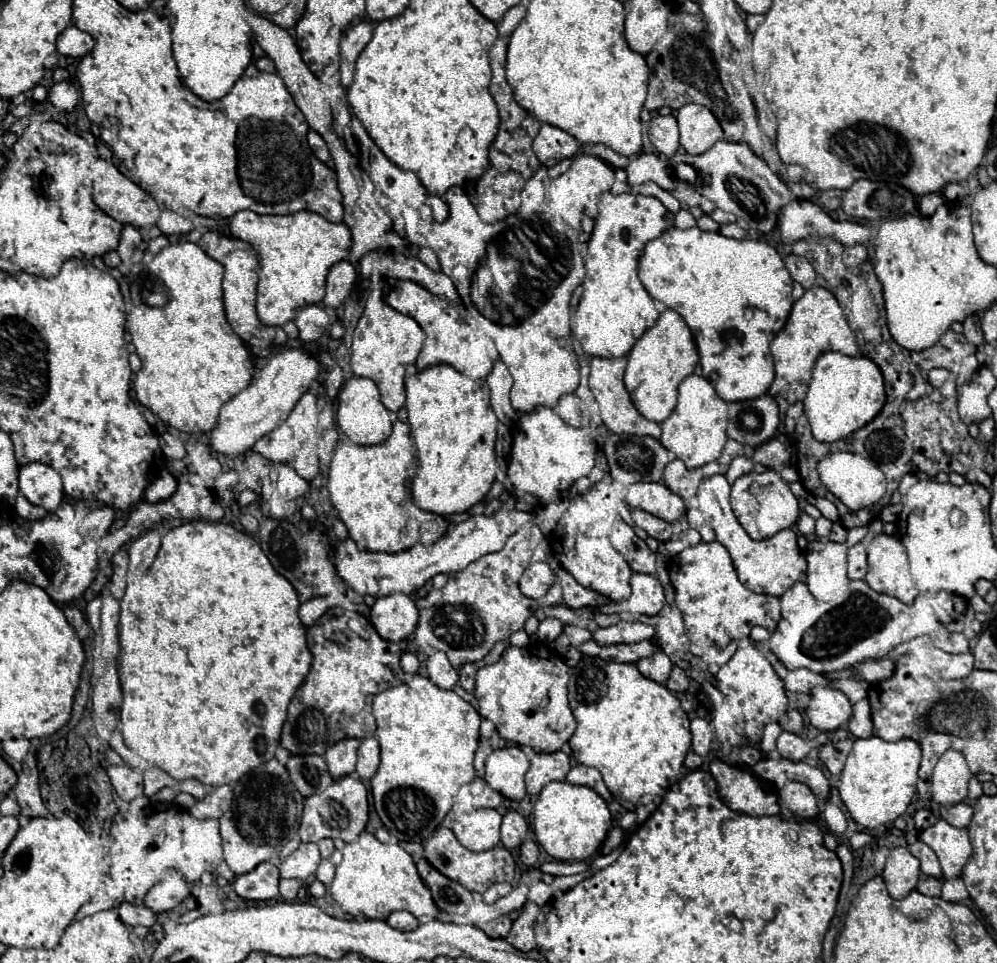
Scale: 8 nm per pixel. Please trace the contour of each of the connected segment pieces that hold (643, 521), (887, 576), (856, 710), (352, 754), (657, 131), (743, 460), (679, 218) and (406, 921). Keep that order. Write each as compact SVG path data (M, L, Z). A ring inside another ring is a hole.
M633 511L633 521L639 529L643 529L649 537L657 539L657 541L669 541L673 537L673 529L671 529L671 523L667 521L661 521L659 517L655 515L649 515L645 511Z
M877 535L867 549L867 583L877 593L887 593L909 603L909 559L899 539Z
M863 699L859 703L853 705L851 717L849 717L849 733L855 739L861 737L871 737L873 735L873 723L871 723L871 715L869 715L869 701Z
M345 739L335 743L333 747L327 749L325 753L325 761L329 767L329 775L333 779L341 779L345 775L353 775L355 773L355 763L357 763L357 747L359 743L355 743L357 739Z
M657 115L647 123L647 133L651 139L651 145L671 159L677 149L679 149L679 129L677 129L677 119L673 115Z
M735 457L727 469L727 479L729 483L735 483L735 479L739 479L741 475L749 473L753 469L753 461L749 457Z
M681 209L681 211L675 215L675 227L679 227L679 229L695 227L695 219L693 219L693 215L689 213L689 209Z
M395 911L395 913L391 913L389 919L387 919L387 923L393 925L395 929L401 929L401 931L409 931L409 929L415 929L419 925L419 921L411 913L407 913L407 911Z

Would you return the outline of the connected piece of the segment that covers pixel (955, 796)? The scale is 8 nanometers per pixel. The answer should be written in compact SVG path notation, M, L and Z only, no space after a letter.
M947 749L933 767L929 780L931 800L942 806L965 801L969 779L971 771L965 757L955 749Z

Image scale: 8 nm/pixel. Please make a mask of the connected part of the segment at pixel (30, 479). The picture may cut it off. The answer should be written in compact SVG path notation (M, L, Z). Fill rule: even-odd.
M29 463L19 471L19 491L33 505L41 505L51 513L63 499L63 481L53 467Z

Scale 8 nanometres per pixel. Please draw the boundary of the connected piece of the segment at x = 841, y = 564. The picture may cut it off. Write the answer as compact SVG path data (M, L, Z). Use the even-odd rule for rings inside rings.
M827 539L813 541L805 551L809 571L807 571L807 587L811 595L817 601L831 601L833 607L841 605L845 601L845 591L849 589L849 577L847 577L847 547L841 543L831 543Z

